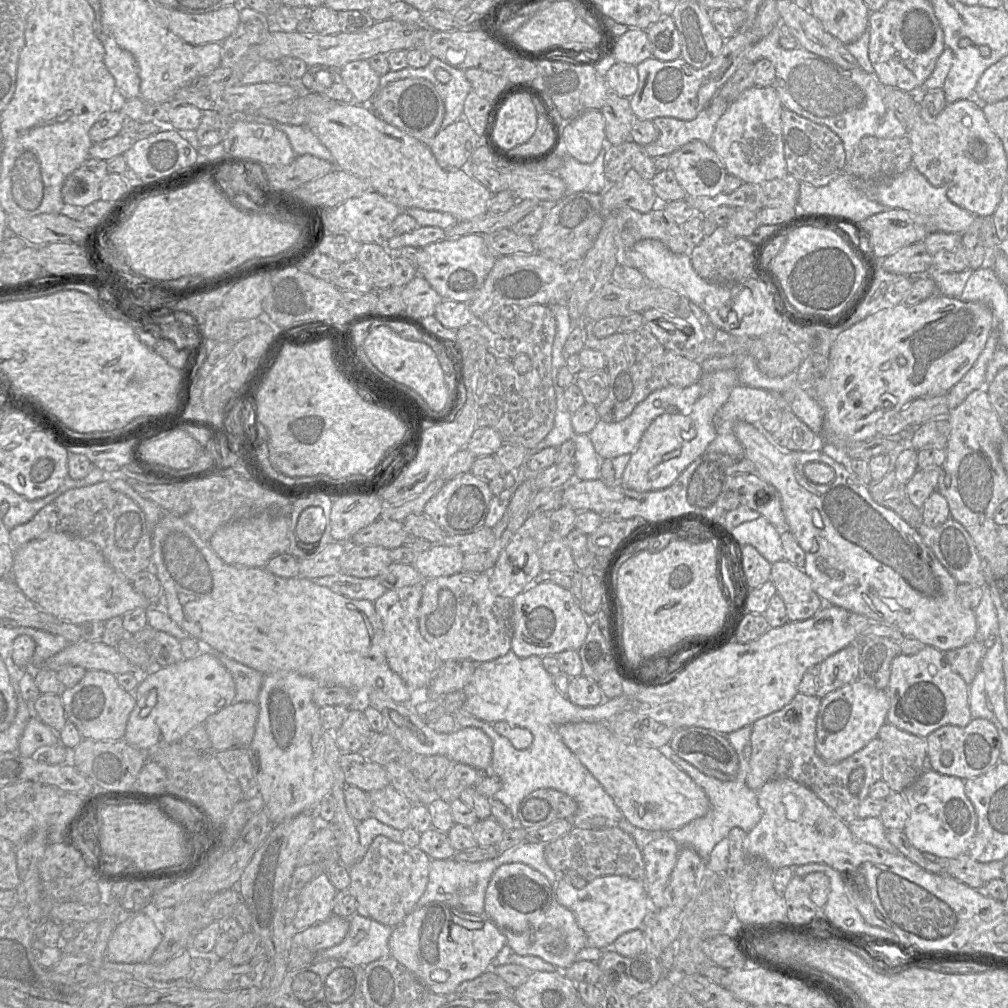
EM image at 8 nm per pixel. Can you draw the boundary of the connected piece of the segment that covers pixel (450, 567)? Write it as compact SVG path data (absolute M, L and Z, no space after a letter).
M433 544L428 550L417 553L413 565L424 577L424 579L451 576L463 571L464 553L458 549L444 544Z

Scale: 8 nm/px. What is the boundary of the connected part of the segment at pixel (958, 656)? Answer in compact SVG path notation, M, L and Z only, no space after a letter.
M973 640L960 648L942 653L953 670L963 678L967 685L970 685L980 668L986 647L983 643Z

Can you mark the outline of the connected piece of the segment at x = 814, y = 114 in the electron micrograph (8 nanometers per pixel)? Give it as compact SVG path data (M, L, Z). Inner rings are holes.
M780 19L766 37L747 50L744 62L754 63L761 59L768 59L773 64L776 77L771 86L777 91L784 109L793 111L815 123L825 125L836 133L843 143L847 163L851 161L856 146L865 136L875 136L877 138L900 138L906 136L906 127L885 106L883 98L886 86L880 82L875 74L865 72L860 66L851 70L845 70L831 60L809 52L804 48L792 50L782 48L779 44L782 22L784 21ZM881 117L884 118L884 122L879 124L879 118Z

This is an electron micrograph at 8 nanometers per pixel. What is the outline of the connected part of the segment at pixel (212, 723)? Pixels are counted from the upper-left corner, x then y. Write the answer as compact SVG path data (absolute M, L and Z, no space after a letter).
M239 702L210 715L204 726L213 752L249 747L259 714L257 702Z

